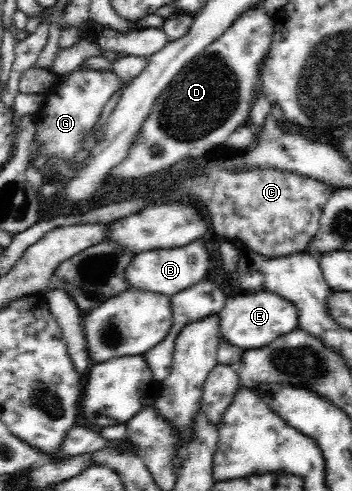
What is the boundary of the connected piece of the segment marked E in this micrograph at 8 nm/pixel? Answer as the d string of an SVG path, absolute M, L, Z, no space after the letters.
M244 291L227 298L220 313L220 333L228 344L242 350L255 349L268 345L280 335L299 328L298 309L292 301L272 291Z

